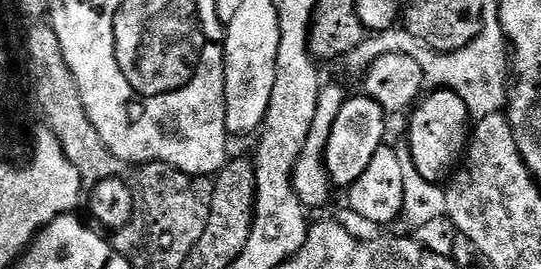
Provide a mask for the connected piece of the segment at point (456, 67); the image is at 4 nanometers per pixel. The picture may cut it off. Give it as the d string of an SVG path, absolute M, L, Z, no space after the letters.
M487 17L479 36L468 46L449 54L425 47L408 28L394 27L376 32L363 40L361 45L347 55L345 66L353 73L364 74L377 58L389 54L407 55L421 69L422 87L426 92L455 91L465 101L468 116L478 121L490 115L500 114L506 108L509 98L509 44L503 27L494 18Z

